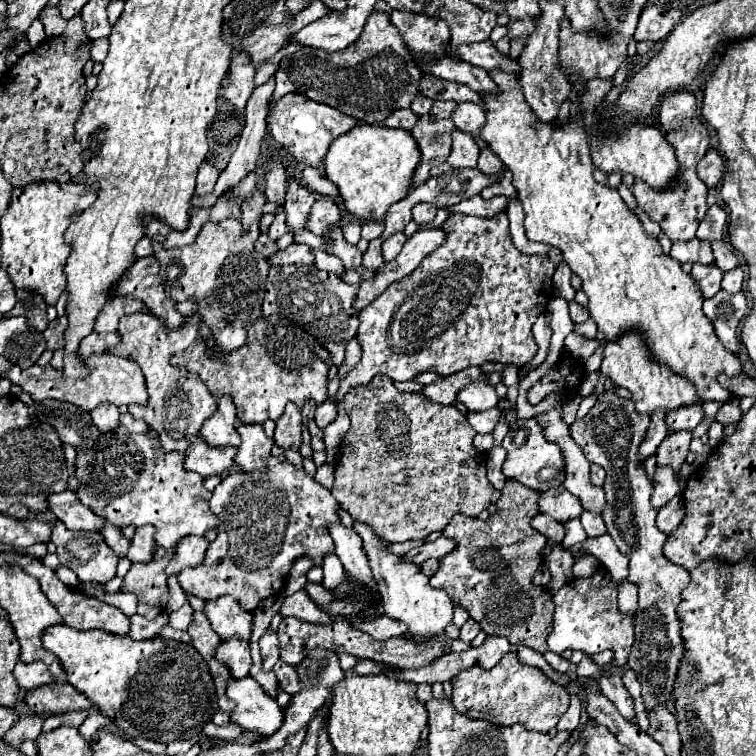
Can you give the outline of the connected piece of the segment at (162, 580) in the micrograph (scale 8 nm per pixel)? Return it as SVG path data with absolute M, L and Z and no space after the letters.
M160 549L152 553L148 563L132 563L124 577L122 591L138 595L138 613L154 619L166 611L170 591L166 585L166 565L170 563L174 549Z

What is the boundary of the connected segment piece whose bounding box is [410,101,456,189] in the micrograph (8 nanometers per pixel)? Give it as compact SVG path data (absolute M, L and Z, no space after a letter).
M434 101L432 111L418 119L418 125L410 131L420 147L420 165L414 169L410 189L416 189L420 183L428 179L432 167L444 163L452 145L452 107L456 101Z

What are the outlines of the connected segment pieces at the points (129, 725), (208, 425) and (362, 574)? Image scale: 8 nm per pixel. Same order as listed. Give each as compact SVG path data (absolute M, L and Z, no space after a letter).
M58 623L42 633L42 645L60 659L66 681L130 737L160 743L192 739L218 711L208 665L188 643L164 637L134 641L130 635L78 631Z
M222 395L218 399L218 409L208 421L204 421L204 425L200 427L200 435L212 447L240 445L240 437L236 433L236 407L232 405L232 397Z
M342 523L328 525L328 533L334 539L334 545L336 545L334 551L340 557L340 561L344 563L344 569L350 575L350 579L360 581L368 589L376 591L376 583L372 581L372 571L368 569L368 559L364 557L360 537L352 529L344 527Z

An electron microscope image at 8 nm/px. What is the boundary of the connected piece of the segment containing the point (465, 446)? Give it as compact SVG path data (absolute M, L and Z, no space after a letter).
M376 375L370 383L352 389L344 397L344 409L350 415L352 425L350 425L346 437L342 439L340 463L336 467L336 479L334 479L334 487L330 489L330 493L352 515L352 519L356 519L360 523L366 523L366 525L372 525L374 533L380 539L390 541L390 543L400 543L400 541L410 541L410 539L426 539L432 531L444 529L456 513L462 513L462 515L468 515L468 517L478 517L484 509L490 507L490 499L492 499L492 493L496 489L492 487L492 483L486 477L486 457L482 457L482 453L472 445L472 439L476 437L476 431L472 429L472 425L468 425L466 415L462 411L458 411L452 405L436 405L432 401L424 401L424 397L420 397L420 393L400 393L398 389L394 389L392 379L384 377L384 375Z

